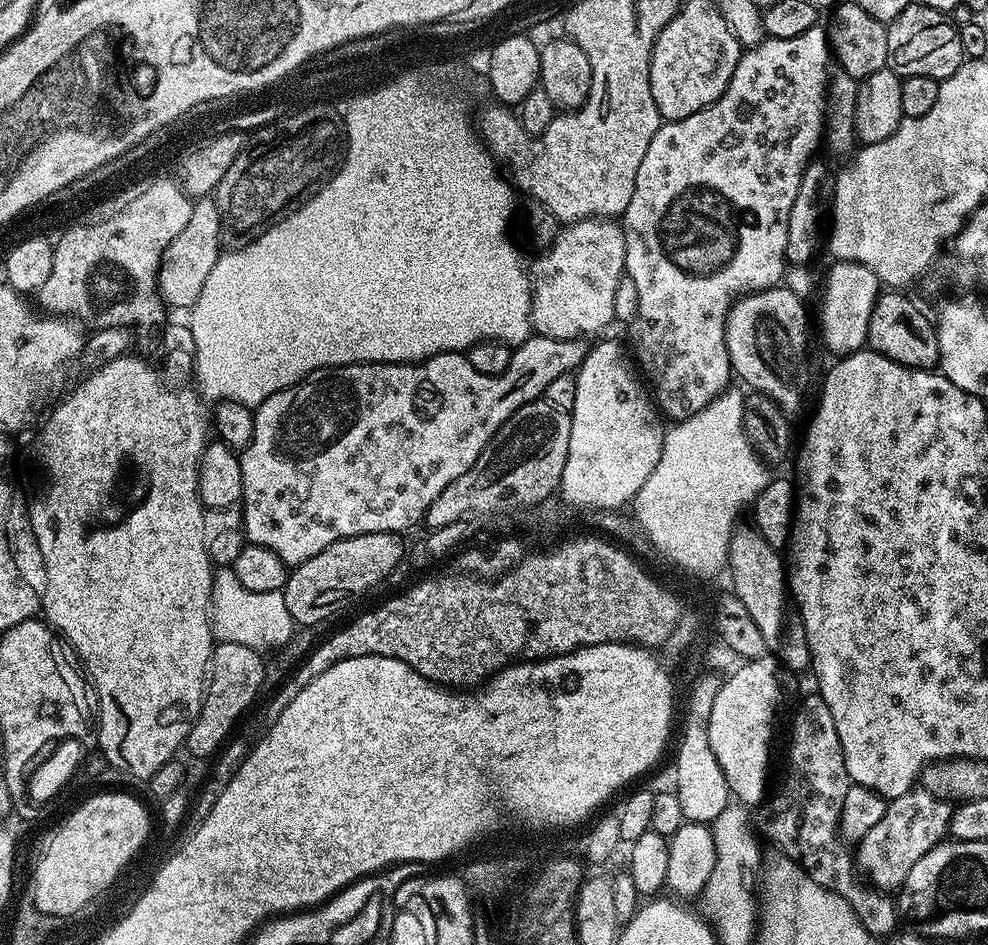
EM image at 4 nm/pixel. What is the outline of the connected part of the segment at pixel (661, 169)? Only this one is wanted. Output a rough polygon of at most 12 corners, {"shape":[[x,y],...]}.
{"shape":[[827,31],[661,123],[622,217],[627,343],[669,421],[734,373],[857,81]]}

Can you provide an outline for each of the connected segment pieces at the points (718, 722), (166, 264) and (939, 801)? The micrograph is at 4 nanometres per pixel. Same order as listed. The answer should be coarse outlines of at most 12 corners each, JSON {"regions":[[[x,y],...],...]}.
{"regions":[[[768,654],[725,679],[710,749],[729,793],[769,791],[790,676]],[[215,199],[192,205],[156,275],[169,309],[190,310],[220,248]],[[894,798],[854,852],[881,890],[899,889],[949,835],[953,805]]]}

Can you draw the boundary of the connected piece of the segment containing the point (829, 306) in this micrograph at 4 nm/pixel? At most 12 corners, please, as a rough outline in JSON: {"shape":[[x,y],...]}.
{"shape":[[836,260],[823,277],[820,332],[833,357],[867,345],[880,280]]}

